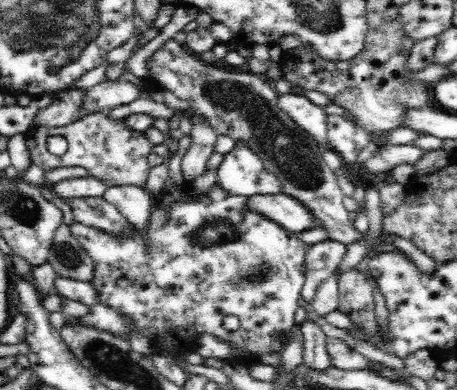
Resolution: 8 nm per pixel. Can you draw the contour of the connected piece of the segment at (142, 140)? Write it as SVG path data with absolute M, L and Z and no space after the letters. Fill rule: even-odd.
M94 113L82 117L67 126L56 128L33 128L25 133L28 150L31 154L31 162L40 166L45 171L60 166L80 166L85 168L88 176L94 177L111 186L132 185L146 189L148 180L148 154L153 152L153 144L146 139L142 132L128 129L123 119L114 120L104 113ZM50 136L63 136L67 140L67 150L64 154L57 156L48 151L46 140Z

